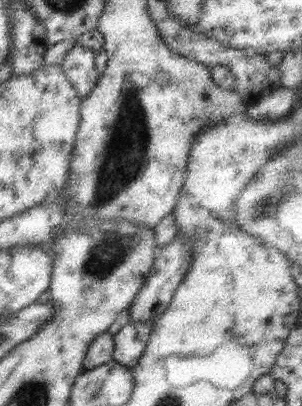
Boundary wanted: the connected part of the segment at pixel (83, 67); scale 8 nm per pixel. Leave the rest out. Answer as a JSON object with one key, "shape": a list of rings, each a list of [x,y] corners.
{"shape":[[[75,45],[67,52],[61,67],[80,98],[84,98],[99,79],[99,73],[95,68],[95,56],[88,47]]]}

